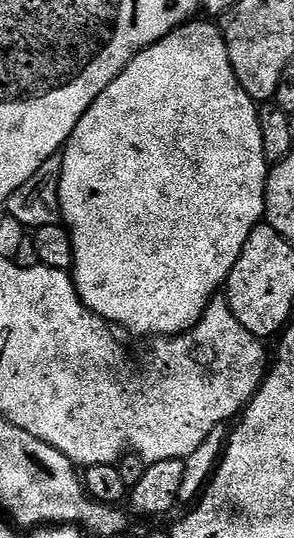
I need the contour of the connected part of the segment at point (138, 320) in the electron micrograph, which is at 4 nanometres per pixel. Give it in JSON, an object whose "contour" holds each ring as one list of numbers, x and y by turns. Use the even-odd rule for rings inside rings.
{"contour":[[186,22,179,28,174,28,159,42,155,42,149,48,143,49,132,62,115,78,115,82,111,82,111,86,107,86,107,90,103,90,103,94,99,94,99,98,95,98,95,102,87,110,87,114,83,114,83,118,79,118,79,126,75,126,75,130,69,135,69,140,65,144,61,157,61,181,59,182,59,202,61,203,61,220,66,228,68,228,71,238,73,239,73,249,75,250,75,258,73,259,73,267,71,269,72,280,77,288,77,293,86,308,91,309,97,316,103,317,109,321,110,325,116,326,118,329,126,328,133,336,153,336,152,338,168,338,178,336,180,332,186,332,188,328,193,328,203,318,203,314,209,308,209,303,213,301,214,296,222,291,223,285,228,280,231,270,235,266,235,262,239,262,239,254,243,250,243,246,247,242,247,238,251,234,251,230,256,224,262,223,265,214,265,183,269,177,271,164,265,160,263,148,263,132,260,129,260,114,258,105,247,94,247,90,243,90,243,86,239,86,239,78,235,78,235,70,231,66,231,54,229,47,225,41,225,33,221,31,216,23,213,24,197,24,198,22]]}

